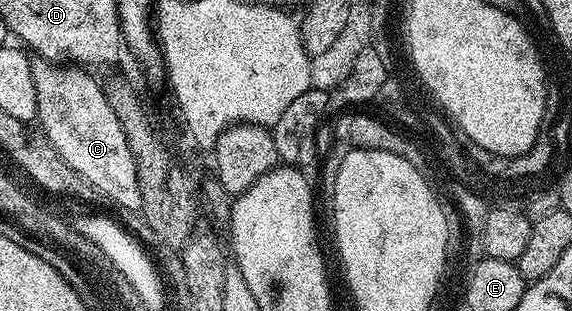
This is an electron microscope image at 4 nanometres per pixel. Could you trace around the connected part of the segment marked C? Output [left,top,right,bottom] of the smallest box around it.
[32,57,141,211]

